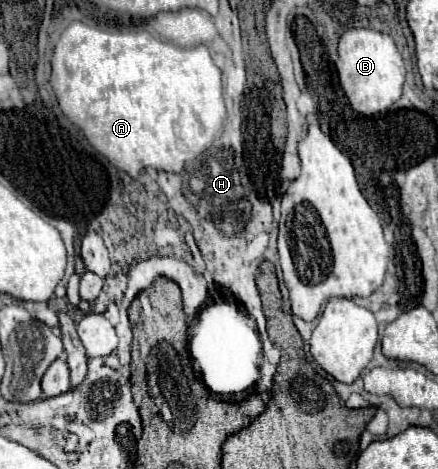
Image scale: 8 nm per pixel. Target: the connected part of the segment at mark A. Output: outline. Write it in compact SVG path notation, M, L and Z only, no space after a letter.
M72 22L60 36L54 56L52 56L52 76L50 76L50 84L54 88L54 94L58 98L60 110L66 114L66 118L76 124L84 136L88 138L88 142L100 152L104 154L116 168L128 172L132 178L138 178L138 174L152 166L156 170L176 170L180 172L184 168L186 162L194 160L198 154L202 154L208 146L212 146L212 142L224 132L224 122L226 122L226 104L224 104L224 94L222 94L222 72L220 68L212 62L210 50L206 50L208 46L200 44L200 46L192 46L192 48L182 48L170 42L164 42L160 38L154 38L150 32L104 32L98 28L92 28L84 22Z

